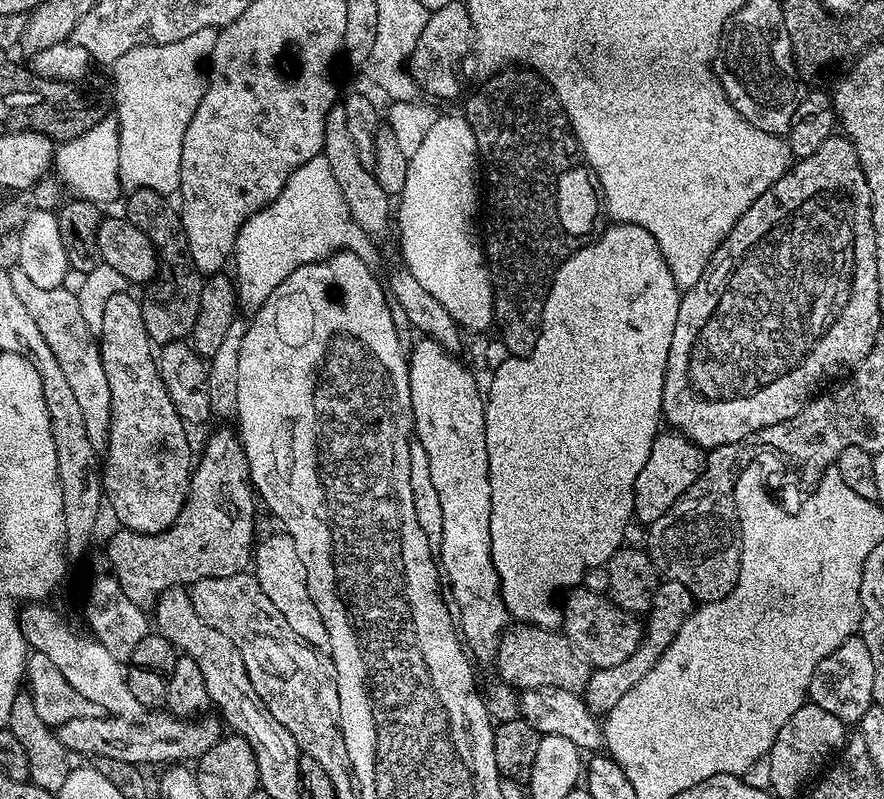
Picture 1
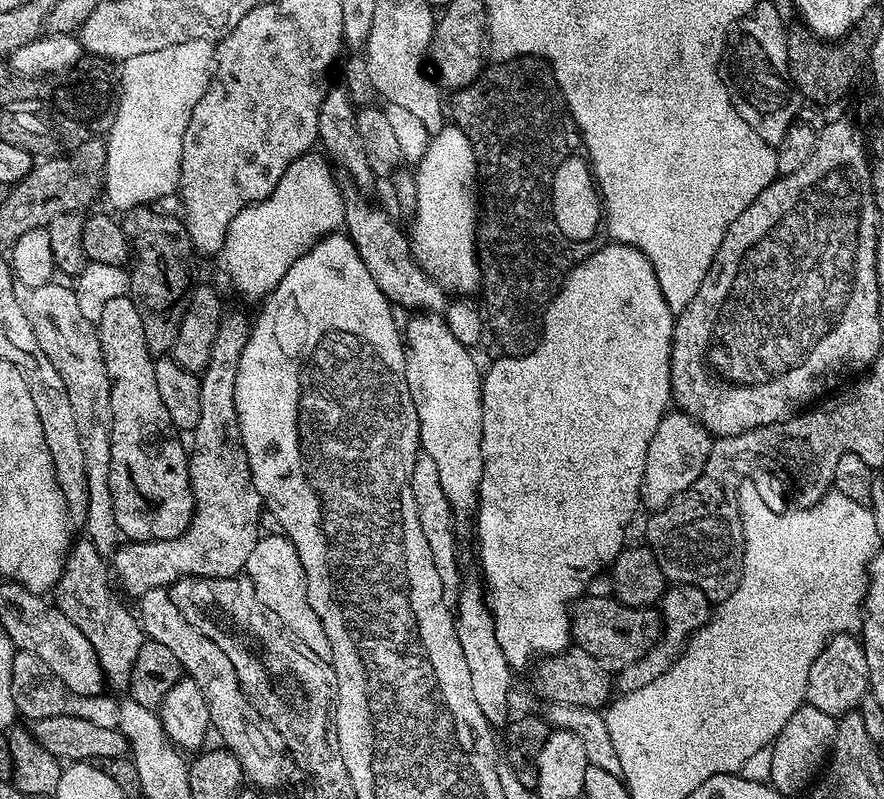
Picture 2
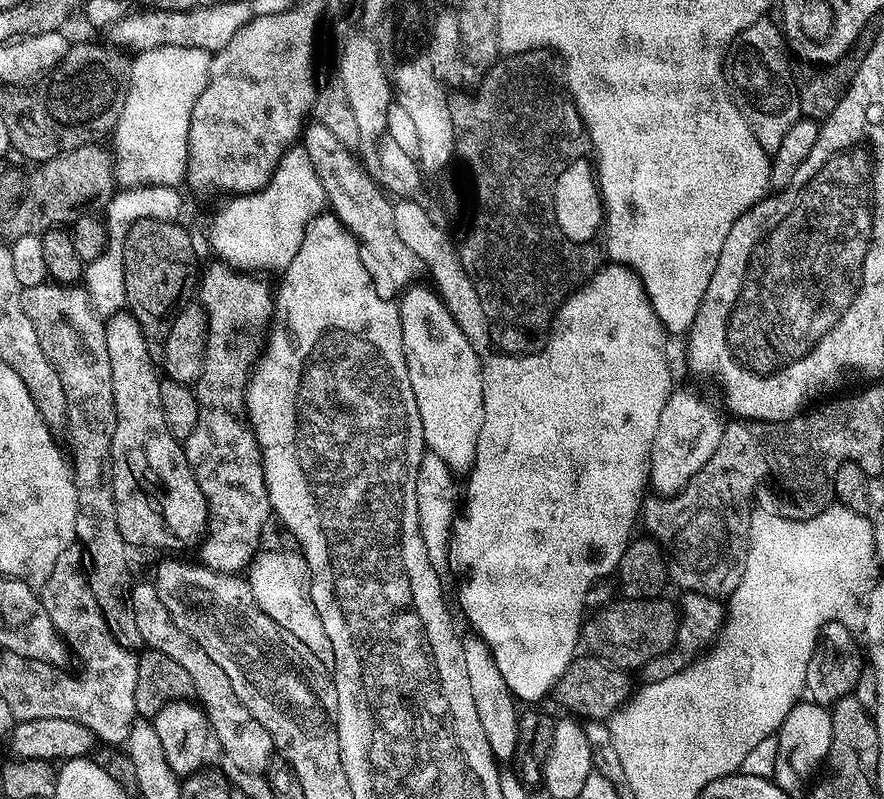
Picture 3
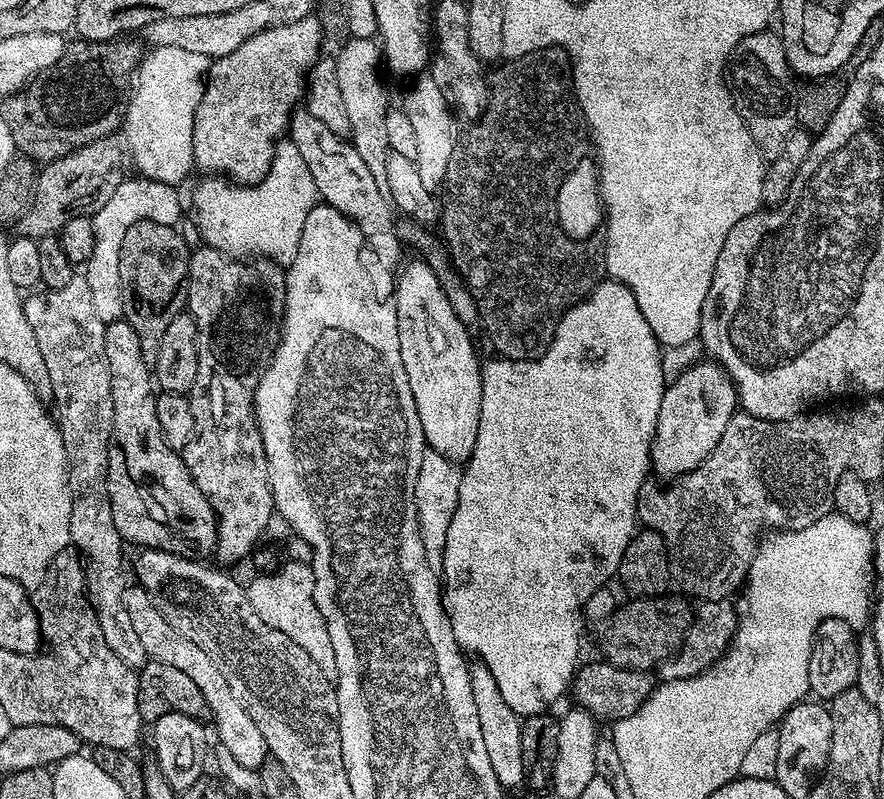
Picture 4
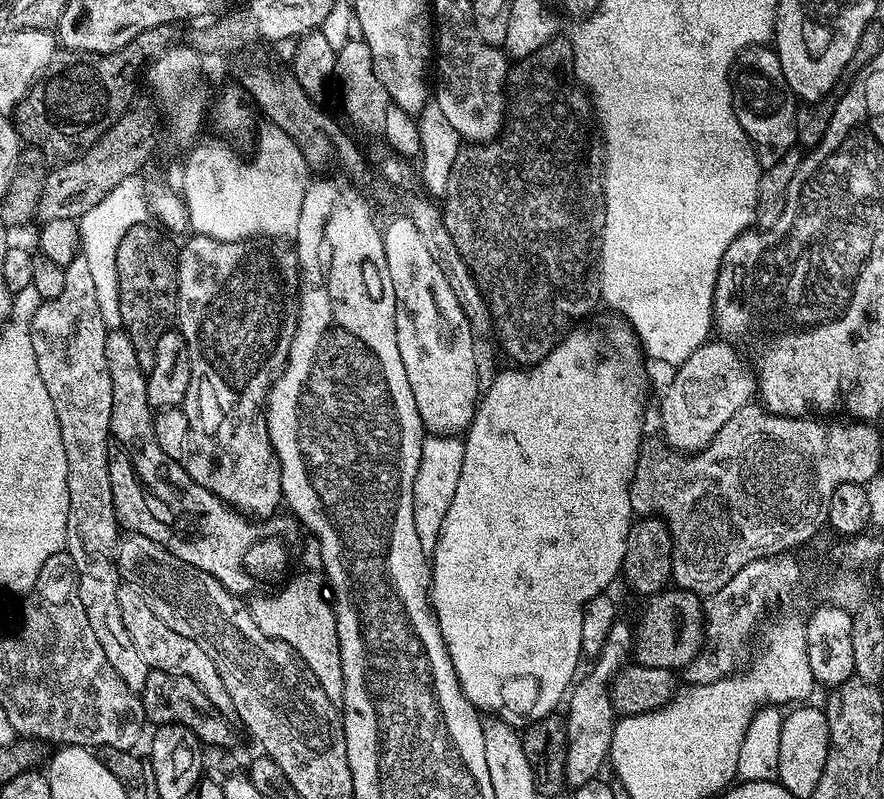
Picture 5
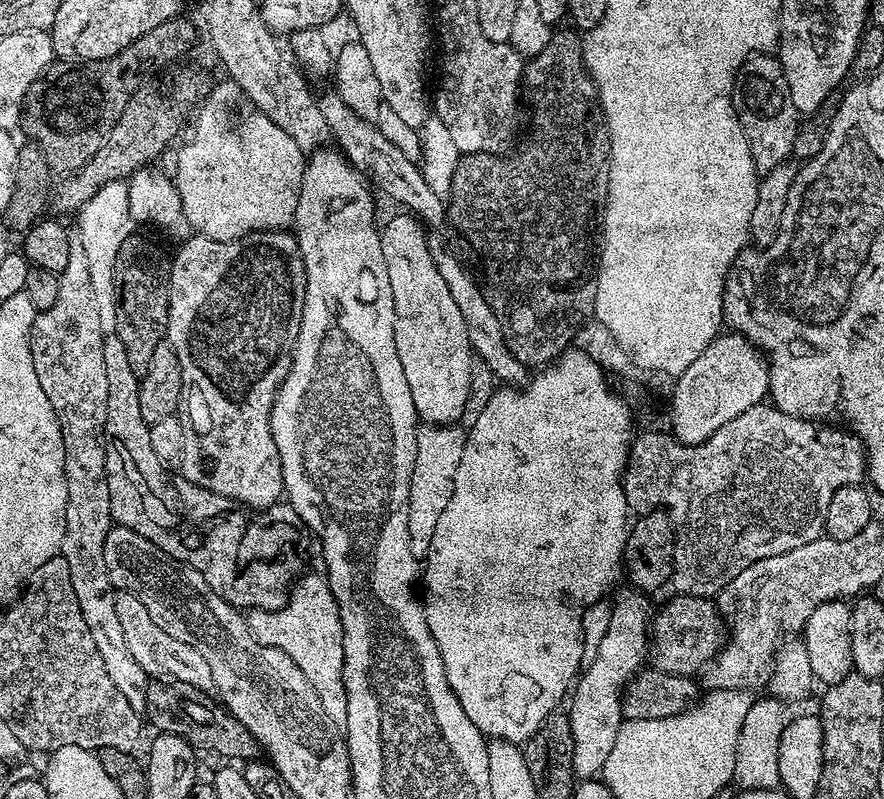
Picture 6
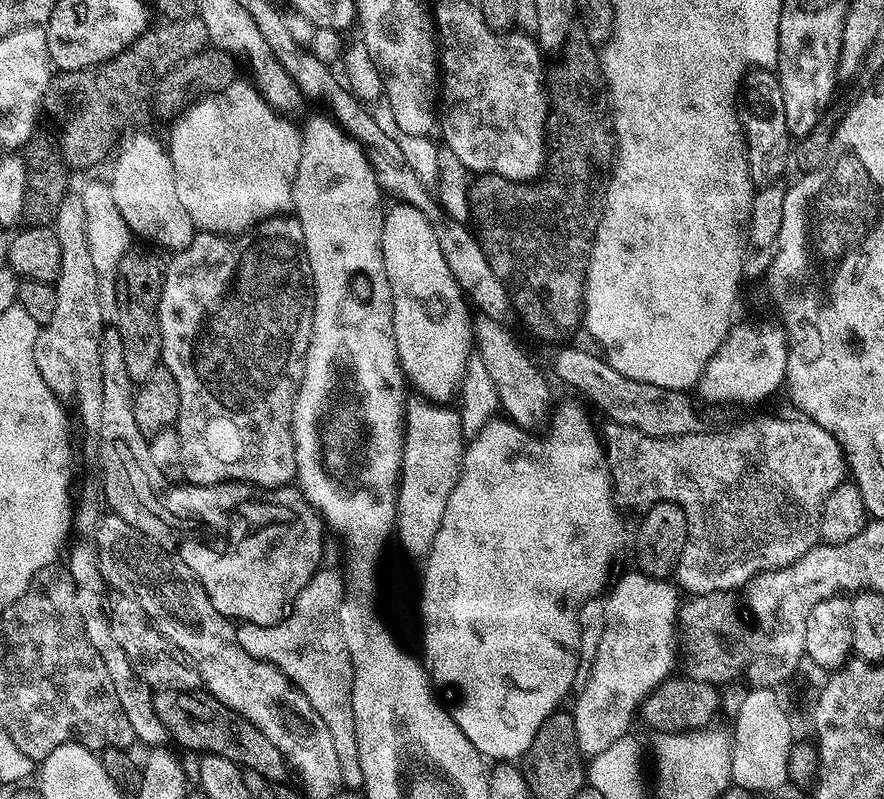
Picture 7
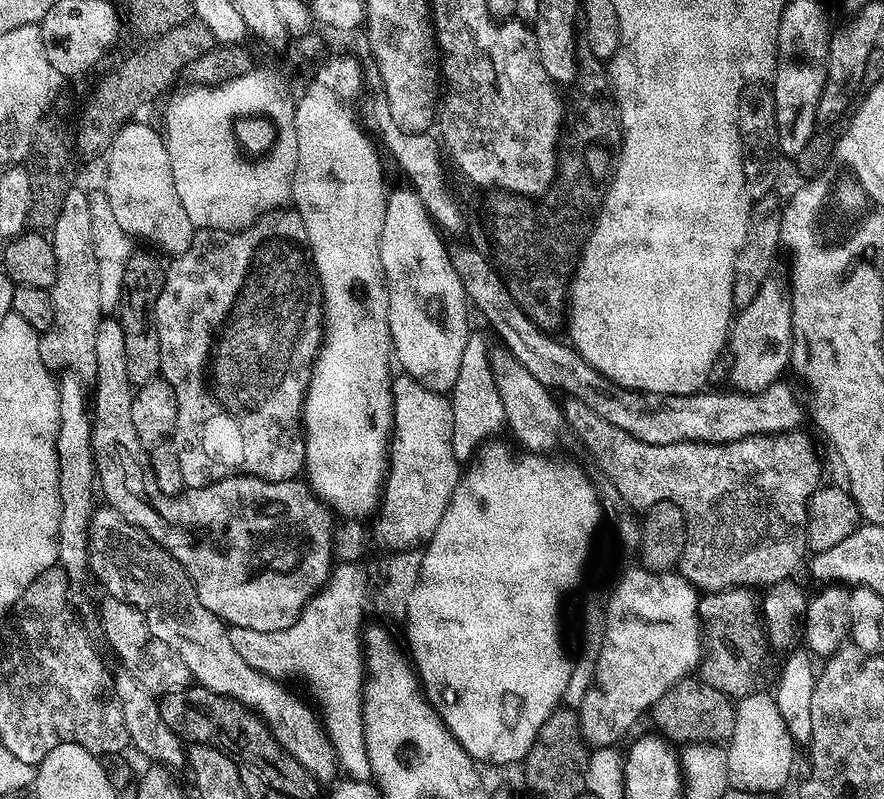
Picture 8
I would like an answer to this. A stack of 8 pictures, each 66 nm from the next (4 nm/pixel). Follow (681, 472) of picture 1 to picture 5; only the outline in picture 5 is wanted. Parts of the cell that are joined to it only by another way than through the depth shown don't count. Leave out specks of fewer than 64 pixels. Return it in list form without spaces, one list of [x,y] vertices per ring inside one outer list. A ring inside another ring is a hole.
[[[719,338],[698,346],[673,372],[676,373],[660,400],[660,428],[665,442],[672,447],[669,449],[680,454],[695,454],[730,422],[730,414],[750,403],[754,396],[754,378],[736,349]]]

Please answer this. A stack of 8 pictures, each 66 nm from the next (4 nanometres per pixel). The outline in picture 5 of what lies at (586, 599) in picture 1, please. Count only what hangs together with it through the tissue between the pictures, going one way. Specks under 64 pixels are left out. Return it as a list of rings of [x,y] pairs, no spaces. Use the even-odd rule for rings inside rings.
[[[675,586],[643,601],[636,636],[630,640],[630,656],[642,666],[682,670],[700,652],[704,640],[704,605],[695,592]]]

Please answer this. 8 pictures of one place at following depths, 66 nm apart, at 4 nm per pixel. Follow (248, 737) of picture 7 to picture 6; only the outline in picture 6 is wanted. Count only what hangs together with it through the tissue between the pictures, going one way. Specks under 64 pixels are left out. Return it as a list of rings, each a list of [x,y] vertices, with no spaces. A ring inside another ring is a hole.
[[[152,680],[146,690],[147,723],[153,724],[160,732],[178,734],[186,738],[192,747],[201,753],[212,752],[216,756],[229,756],[232,762],[247,762],[257,759],[258,745],[256,739],[234,718],[232,713],[224,707],[219,699],[213,698],[209,693],[198,690],[186,682],[177,680]]]

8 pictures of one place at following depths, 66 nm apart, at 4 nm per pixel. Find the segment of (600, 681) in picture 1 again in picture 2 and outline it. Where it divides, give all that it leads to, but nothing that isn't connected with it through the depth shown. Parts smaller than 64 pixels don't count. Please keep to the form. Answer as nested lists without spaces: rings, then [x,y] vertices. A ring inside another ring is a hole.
[[[673,583],[671,586],[665,587],[658,611],[660,619],[664,621],[664,630],[660,634],[660,640],[654,646],[650,646],[650,650],[646,650],[646,654],[642,654],[642,658],[638,658],[638,662],[630,662],[630,666],[619,669],[615,673],[614,688],[617,693],[642,690],[642,686],[650,686],[650,682],[654,682],[654,678],[660,678],[662,674],[666,674],[670,670],[670,666],[674,666],[676,659],[684,653],[689,638],[705,624],[714,608],[706,598],[706,594],[702,594],[702,590],[698,590],[698,586]]]

